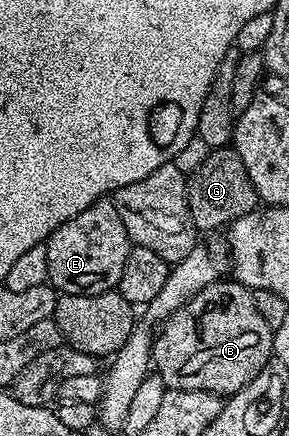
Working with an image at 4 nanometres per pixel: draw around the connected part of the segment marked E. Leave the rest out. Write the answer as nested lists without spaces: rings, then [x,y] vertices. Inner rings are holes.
[[[102,198],[87,206],[87,210],[75,214],[75,218],[63,222],[51,233],[44,246],[47,250],[48,283],[66,296],[92,296],[116,289],[131,241],[127,226],[123,226],[123,218],[119,218],[119,210],[112,199]]]

